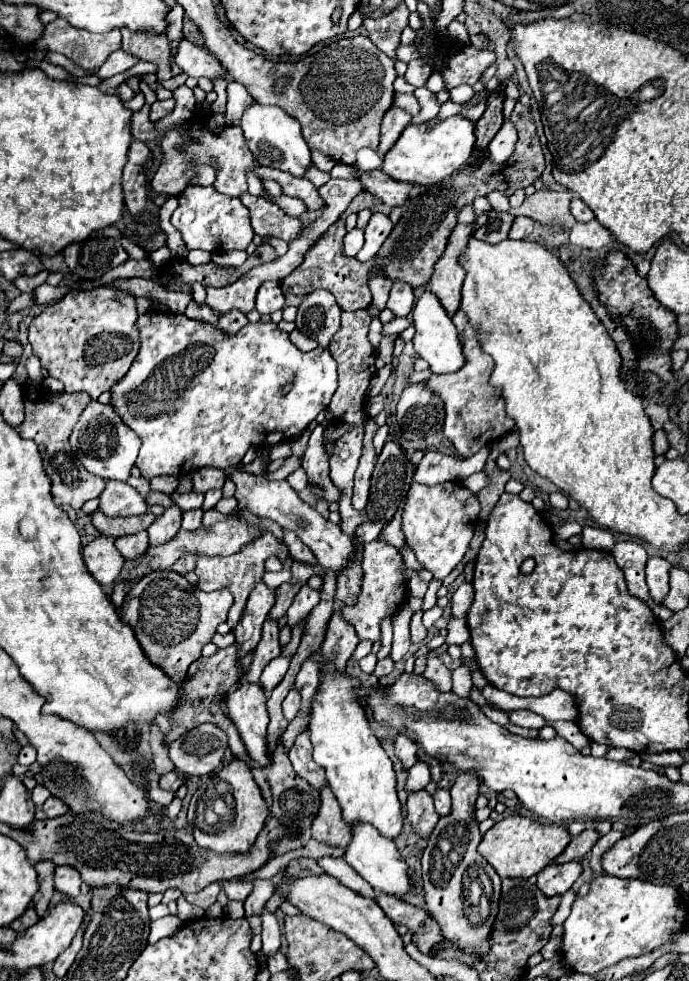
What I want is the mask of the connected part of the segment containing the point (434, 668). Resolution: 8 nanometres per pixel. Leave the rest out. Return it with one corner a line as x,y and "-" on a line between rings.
436,652
428,654
428,668
424,672
424,676
442,692
450,692
452,690
452,672
440,662
440,658
436,656

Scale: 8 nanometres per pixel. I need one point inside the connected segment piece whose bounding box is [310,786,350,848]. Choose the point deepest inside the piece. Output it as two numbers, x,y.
328,826

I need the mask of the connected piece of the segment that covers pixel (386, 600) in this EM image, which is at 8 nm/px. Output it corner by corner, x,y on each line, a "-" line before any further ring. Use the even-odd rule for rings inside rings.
374,540
364,544
364,558
362,558
362,592
358,598
358,606
346,606
342,614
346,614
346,622
350,622
356,630
360,640
380,640
380,620
386,614
394,614
398,606
406,602
406,580
402,578
402,554
388,542

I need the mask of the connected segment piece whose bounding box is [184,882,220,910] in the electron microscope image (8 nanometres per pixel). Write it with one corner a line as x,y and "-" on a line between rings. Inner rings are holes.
214,882
214,884
210,884
210,886
206,886
204,890
196,892
196,894
184,894
184,898
186,898
190,904
194,904
194,906
200,906
200,908
208,910
208,908
216,902
218,892
220,892
220,884
218,884
218,882

